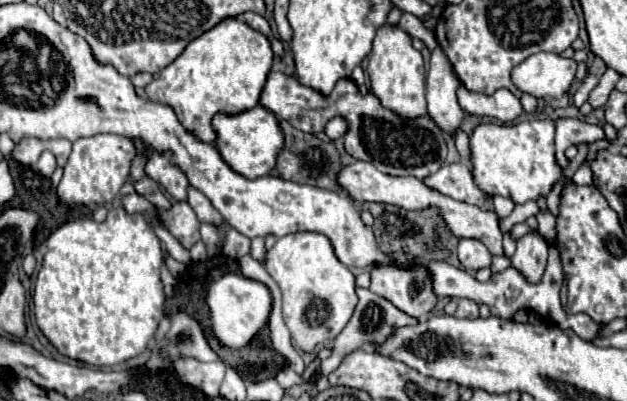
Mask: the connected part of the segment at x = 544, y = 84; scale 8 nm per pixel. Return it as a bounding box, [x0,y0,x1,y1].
[511,52,575,98]

